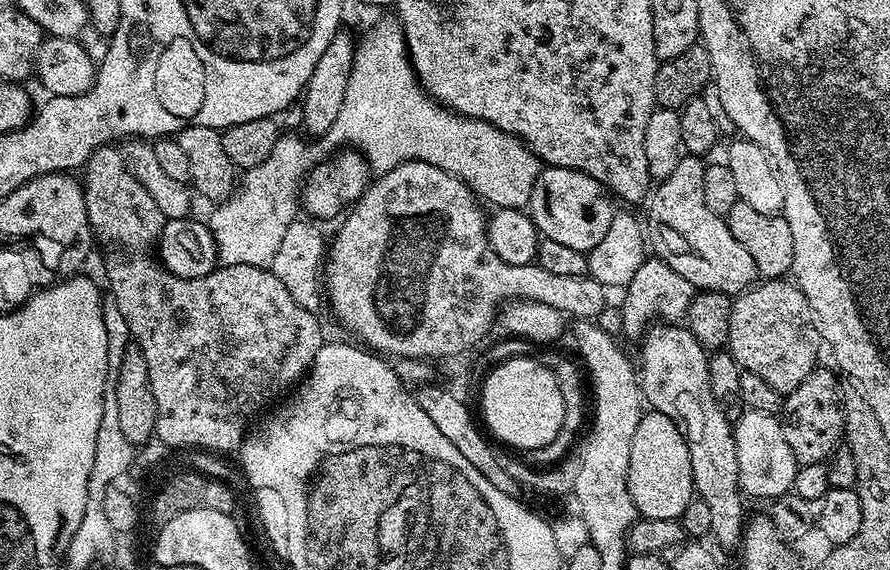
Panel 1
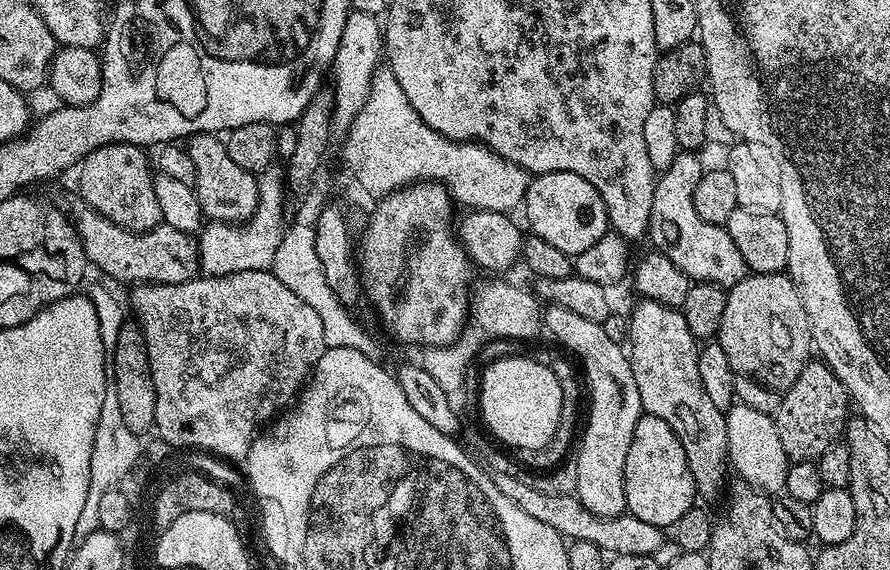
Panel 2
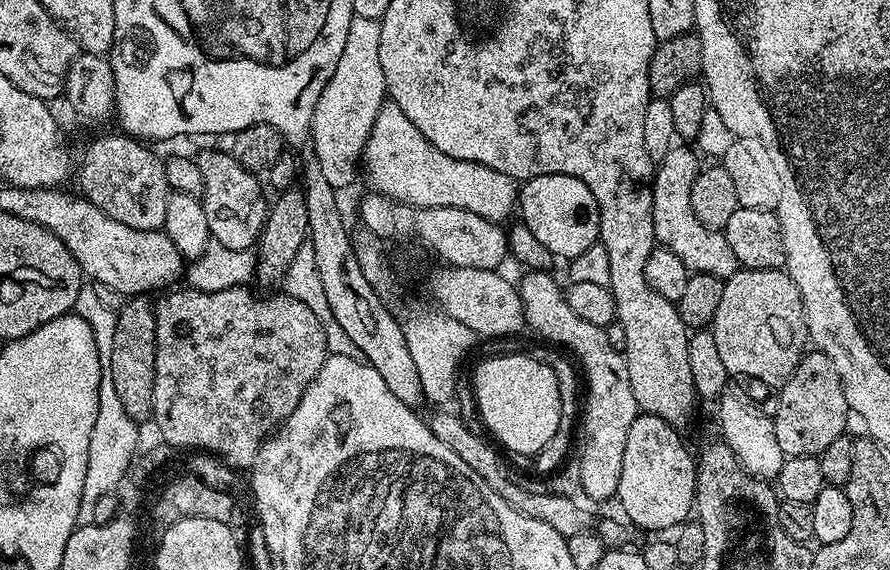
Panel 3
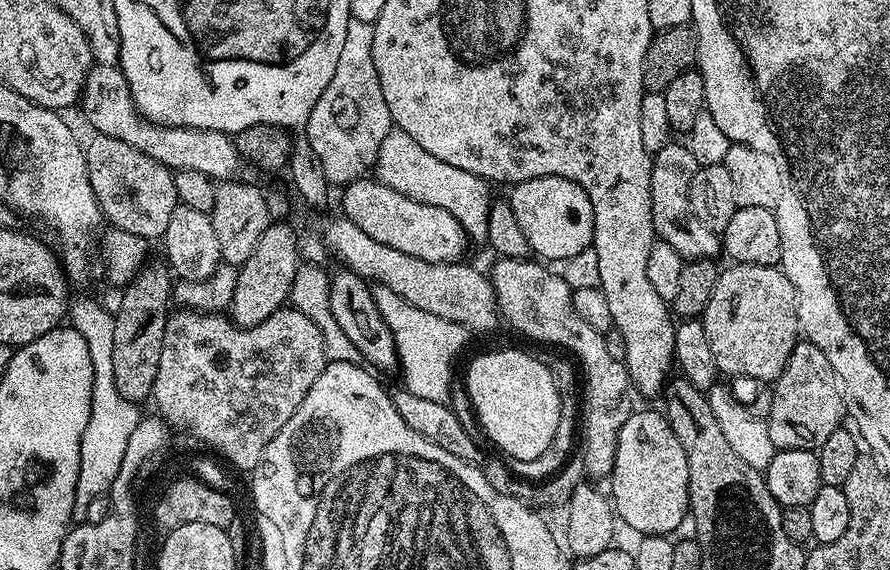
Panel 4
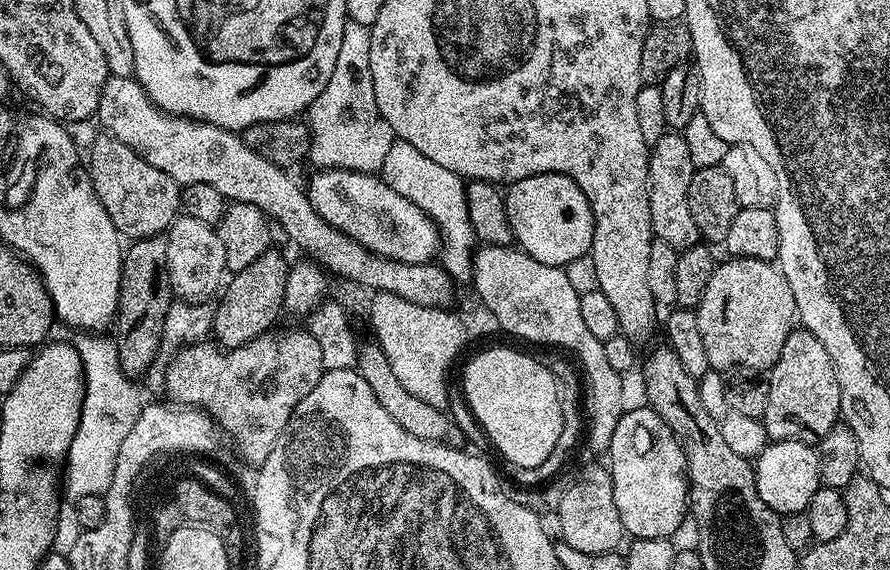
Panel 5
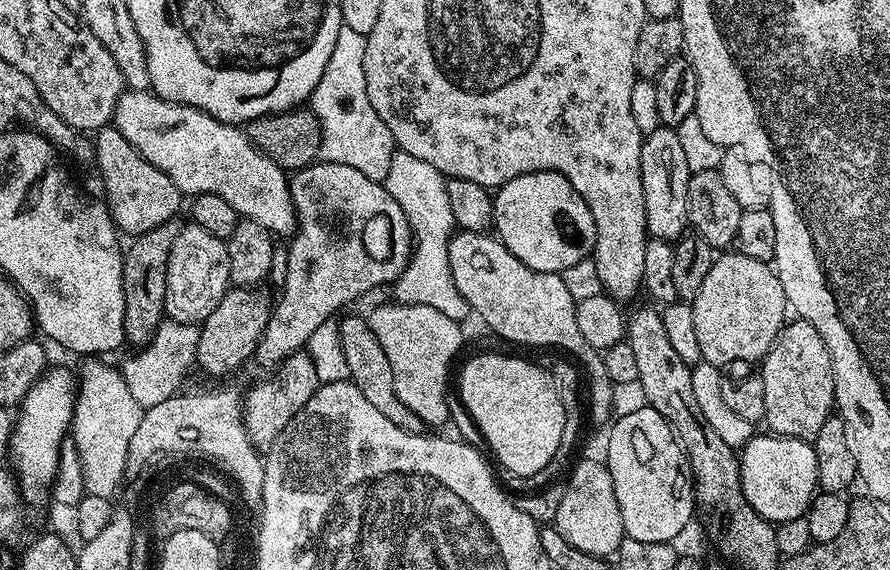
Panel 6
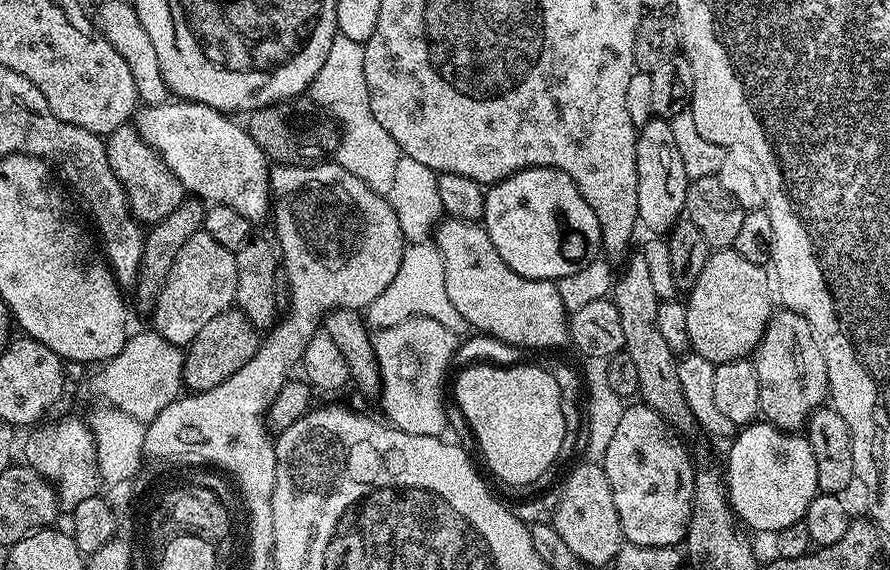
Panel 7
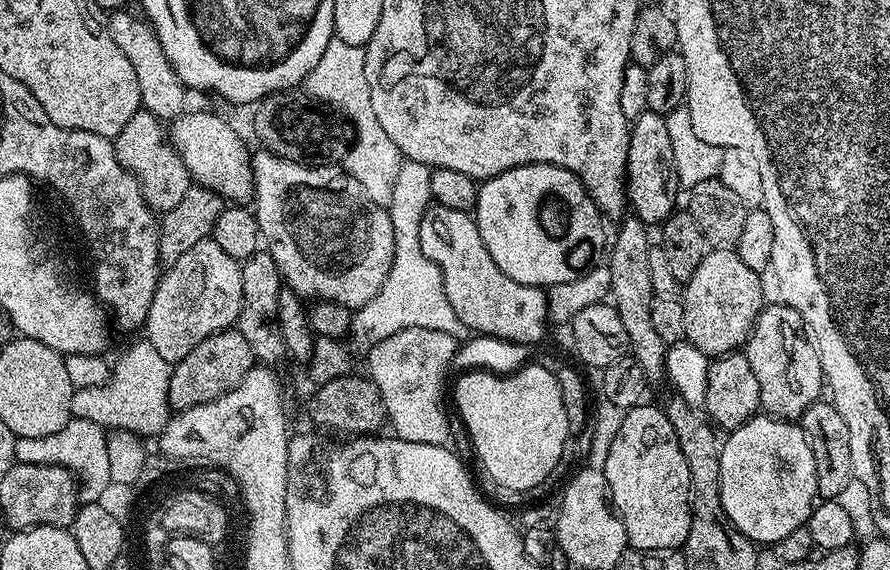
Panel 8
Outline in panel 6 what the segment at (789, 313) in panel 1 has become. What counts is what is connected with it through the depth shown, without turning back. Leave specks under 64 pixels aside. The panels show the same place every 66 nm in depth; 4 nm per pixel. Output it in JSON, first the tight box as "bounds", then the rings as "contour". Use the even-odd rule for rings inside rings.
{"bounds":[691,250,788,368],"contour":[[[730,250],[717,255],[698,294],[691,301],[701,359],[719,368],[734,362],[763,361],[788,315],[785,291],[768,263]]]}

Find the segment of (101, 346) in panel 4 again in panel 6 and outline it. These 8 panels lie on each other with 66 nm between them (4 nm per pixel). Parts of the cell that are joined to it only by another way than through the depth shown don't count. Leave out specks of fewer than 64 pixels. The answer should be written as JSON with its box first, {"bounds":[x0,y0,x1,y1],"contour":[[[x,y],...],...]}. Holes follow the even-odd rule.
{"bounds":[70,358,142,455],"contour":[[[104,358],[79,361],[76,409],[72,411],[70,429],[70,438],[75,442],[79,455],[125,454],[126,442],[130,442],[130,434],[134,434],[134,426],[138,426],[142,415],[142,407],[127,389],[121,369],[106,361]]]}

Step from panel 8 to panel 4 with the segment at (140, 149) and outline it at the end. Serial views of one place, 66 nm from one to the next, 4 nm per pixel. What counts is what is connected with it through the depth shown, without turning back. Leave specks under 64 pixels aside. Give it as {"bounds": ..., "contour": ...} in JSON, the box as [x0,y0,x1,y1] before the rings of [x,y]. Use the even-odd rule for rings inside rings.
{"bounds":[84,134,178,238],"contour":[[[99,134],[91,138],[93,140],[84,148],[84,157],[90,178],[90,190],[94,190],[94,198],[98,202],[103,219],[111,227],[121,228],[130,234],[138,234],[145,238],[163,237],[166,226],[170,226],[170,214],[174,214],[178,203],[174,190],[173,169],[154,162],[154,158],[142,154],[142,150],[134,150],[134,146],[126,146],[126,142],[118,138]]]}

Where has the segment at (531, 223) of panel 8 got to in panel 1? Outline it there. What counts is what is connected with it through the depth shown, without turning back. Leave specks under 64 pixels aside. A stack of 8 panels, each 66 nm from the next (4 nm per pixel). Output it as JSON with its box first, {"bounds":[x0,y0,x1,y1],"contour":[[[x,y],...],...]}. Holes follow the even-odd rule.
{"bounds":[526,166,614,254],"contour":[[[548,166],[536,178],[526,211],[543,239],[562,242],[562,246],[570,246],[570,250],[587,254],[610,229],[614,215],[612,204],[614,200],[608,189],[594,178],[573,168]]]}

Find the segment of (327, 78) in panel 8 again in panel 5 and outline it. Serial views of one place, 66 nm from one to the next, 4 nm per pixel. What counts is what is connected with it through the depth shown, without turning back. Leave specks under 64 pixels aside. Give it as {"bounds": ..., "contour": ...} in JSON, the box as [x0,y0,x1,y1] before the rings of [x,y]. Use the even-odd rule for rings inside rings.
{"bounds":[306,20,394,173],"contour":[[[348,20],[344,25],[342,46],[338,50],[338,62],[334,62],[334,74],[326,82],[326,90],[306,113],[306,123],[312,137],[307,159],[313,160],[317,169],[341,168],[351,172],[379,173],[394,143],[392,127],[374,102],[374,78],[370,78],[370,28]]]}

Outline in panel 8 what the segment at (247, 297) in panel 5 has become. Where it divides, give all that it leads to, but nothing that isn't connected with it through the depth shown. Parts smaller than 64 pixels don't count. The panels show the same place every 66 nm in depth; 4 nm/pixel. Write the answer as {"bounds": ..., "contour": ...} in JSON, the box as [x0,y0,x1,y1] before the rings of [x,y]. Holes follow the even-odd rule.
{"bounds":[168,331,256,410],"contour":[[[240,331],[215,332],[210,338],[198,342],[198,346],[194,346],[186,358],[175,361],[170,378],[168,405],[172,410],[179,410],[210,402],[234,390],[256,363],[254,350],[250,350],[249,343],[246,338],[242,338]]]}

